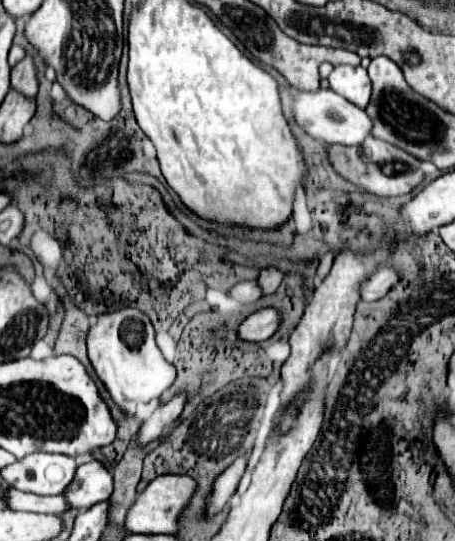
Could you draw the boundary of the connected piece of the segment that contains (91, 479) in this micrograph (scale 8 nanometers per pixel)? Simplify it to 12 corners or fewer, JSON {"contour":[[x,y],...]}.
{"contour":[[92,459],[64,497],[88,509],[112,495],[112,475]]}

